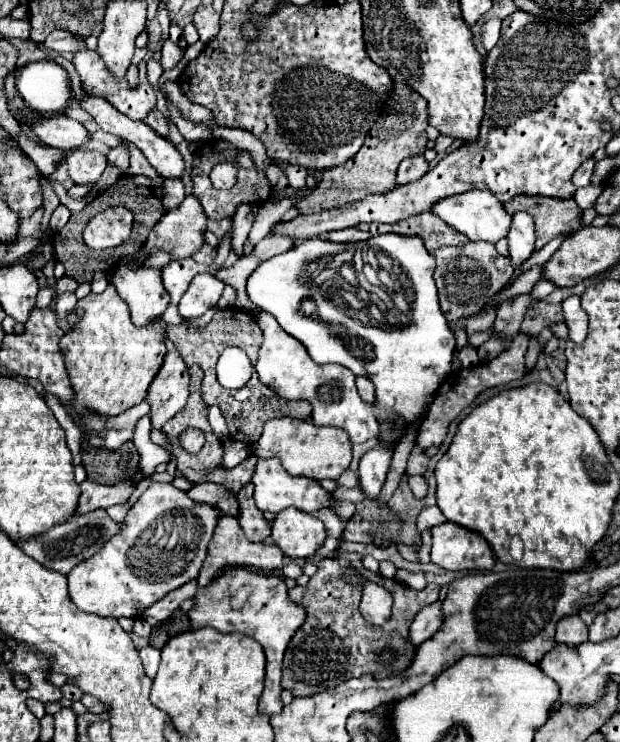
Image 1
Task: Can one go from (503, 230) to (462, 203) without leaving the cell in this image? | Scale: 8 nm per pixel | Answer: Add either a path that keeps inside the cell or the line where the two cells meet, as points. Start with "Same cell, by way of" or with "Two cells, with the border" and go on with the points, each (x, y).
Same cell, by way of (485, 215)

